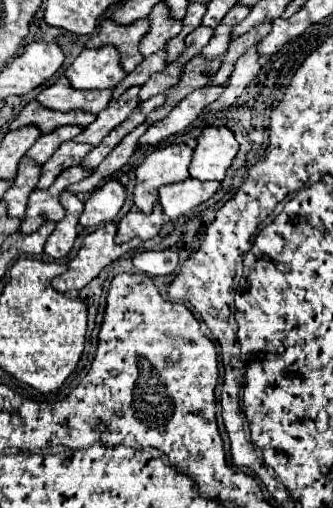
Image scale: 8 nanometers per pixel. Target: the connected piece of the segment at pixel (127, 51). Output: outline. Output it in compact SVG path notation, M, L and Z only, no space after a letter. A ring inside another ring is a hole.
M102 19L98 31L86 41L86 49L112 45L120 53L120 65L126 73L134 71L134 67L142 61L138 53L138 43L148 31L148 21L134 21L130 25L116 25L112 19Z

